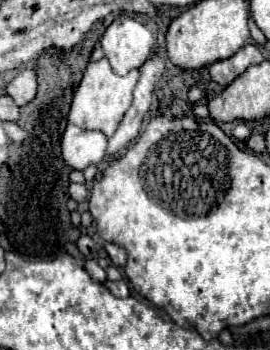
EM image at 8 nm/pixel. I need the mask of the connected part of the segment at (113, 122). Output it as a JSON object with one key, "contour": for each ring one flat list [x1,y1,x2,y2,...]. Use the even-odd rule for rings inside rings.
{"contour":[[107,59,91,61,83,73,83,79,81,79,75,95,73,95,73,103,71,103,67,121,75,123,77,127,101,131,105,137,111,137,115,133,115,129,119,127,119,121,123,119,125,111,131,107,133,89,137,85,137,79,139,79,137,69,129,71,125,77,121,77,121,75,113,73]]}

